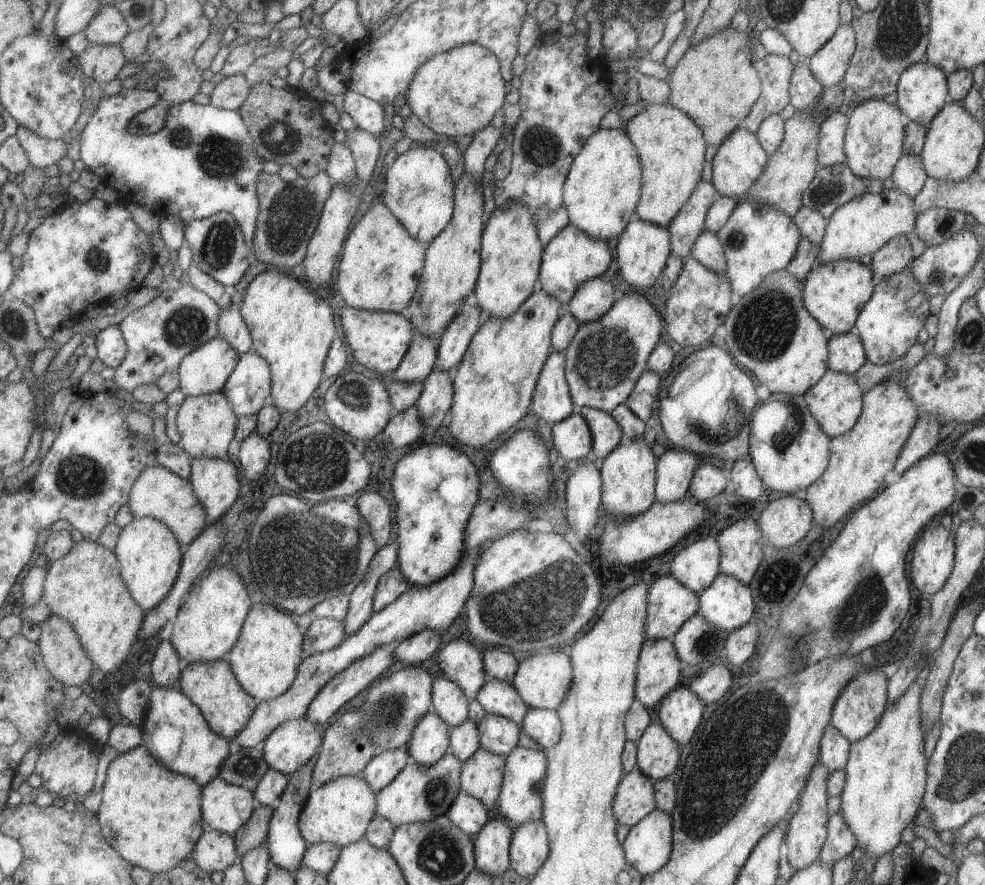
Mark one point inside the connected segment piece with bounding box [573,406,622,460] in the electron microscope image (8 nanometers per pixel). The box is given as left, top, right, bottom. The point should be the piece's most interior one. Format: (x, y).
(605, 432)

